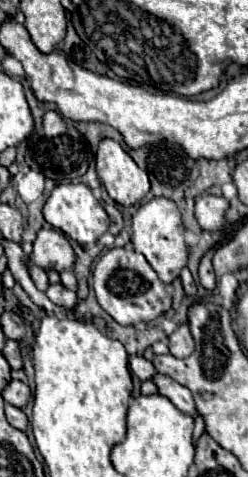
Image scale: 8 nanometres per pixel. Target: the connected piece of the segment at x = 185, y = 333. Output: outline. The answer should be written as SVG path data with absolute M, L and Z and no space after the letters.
M184 323L180 325L170 337L168 337L168 347L174 357L188 357L194 351L194 339L190 333L190 327Z

